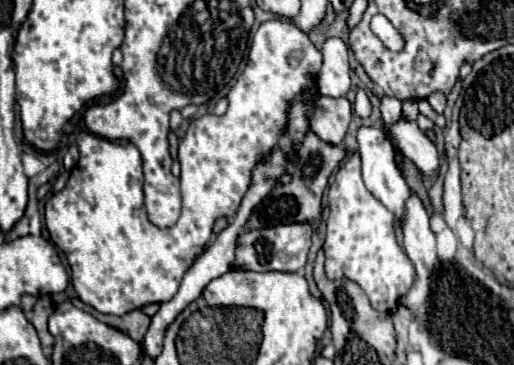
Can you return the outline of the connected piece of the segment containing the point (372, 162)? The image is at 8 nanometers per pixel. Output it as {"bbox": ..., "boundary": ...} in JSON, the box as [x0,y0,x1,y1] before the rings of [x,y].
{"bbox":[357,128,411,224],"boundary":[[[361,128],[357,132],[357,142],[359,142],[359,156],[361,156],[361,170],[363,170],[363,182],[367,186],[367,190],[381,200],[397,218],[399,224],[403,224],[403,216],[405,216],[405,202],[411,196],[411,190],[395,162],[395,148],[389,140],[389,136],[381,130],[375,128]]]}

